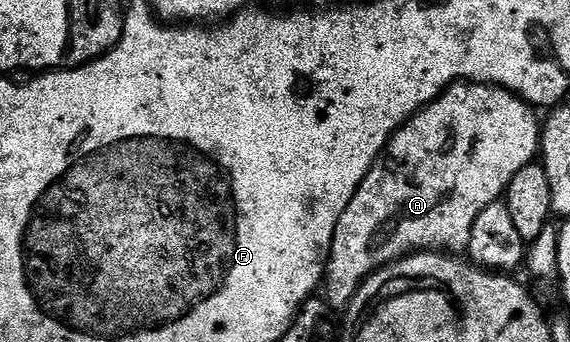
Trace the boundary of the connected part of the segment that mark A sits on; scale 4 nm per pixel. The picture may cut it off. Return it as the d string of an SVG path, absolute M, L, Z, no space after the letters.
M460 81L452 83L443 94L438 95L428 107L417 112L411 120L400 127L395 132L395 136L387 144L379 160L369 169L365 181L353 193L353 201L349 201L349 209L341 213L341 221L337 221L337 229L333 233L333 245L331 246L331 255L327 259L327 269L325 272L325 298L332 308L345 309L351 304L353 296L359 292L359 287L368 275L374 275L383 267L388 267L390 263L395 263L399 259L405 259L412 253L420 251L438 251L440 253L463 253L466 252L469 245L469 237L473 233L473 221L477 221L477 216L484 209L489 209L489 205L500 202L504 198L509 181L525 165L536 162L537 156L541 151L541 119L538 119L536 108L530 103L514 95L512 91L504 91L501 87L493 87L485 83L472 83L470 81Z

